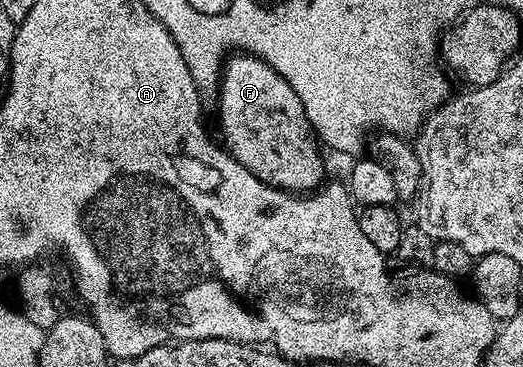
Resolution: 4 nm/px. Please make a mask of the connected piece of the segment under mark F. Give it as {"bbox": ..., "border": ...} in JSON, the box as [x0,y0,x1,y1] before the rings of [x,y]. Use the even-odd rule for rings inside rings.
{"bbox":[216,54,323,193],"border":[[[231,54],[222,68],[222,77],[216,88],[217,95],[218,127],[226,134],[225,150],[236,161],[240,161],[248,173],[271,187],[279,187],[291,193],[310,193],[323,186],[322,155],[318,152],[320,140],[308,121],[308,113],[304,113],[304,105],[300,105],[300,97],[296,97],[292,85],[288,85],[288,81],[284,81],[276,69],[255,55]]]}

